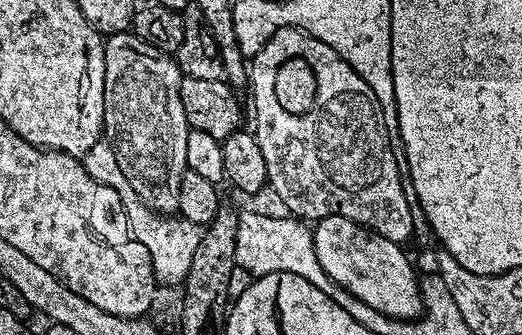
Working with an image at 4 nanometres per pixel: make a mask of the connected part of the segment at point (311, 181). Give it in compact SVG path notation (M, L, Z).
M280 27L263 45L263 49L259 49L259 53L252 55L247 67L247 87L248 90L253 90L253 115L257 118L255 134L259 141L259 149L263 149L263 162L267 165L269 178L268 186L271 191L273 187L274 193L281 198L282 205L286 207L284 210L290 216L300 217L305 221L316 221L323 217L338 215L387 237L387 241L405 245L408 244L407 241L410 242L414 238L411 199L407 194L403 167L399 162L398 152L389 140L387 125L383 125L383 113L379 109L379 101L375 101L375 93L371 93L371 85L367 85L367 81L363 81L363 77L359 77L359 73L355 73L355 69L351 69L351 65L347 65L347 61L343 61L343 57L339 57L335 49L331 49L331 45L319 41L313 35L305 34L300 27Z

